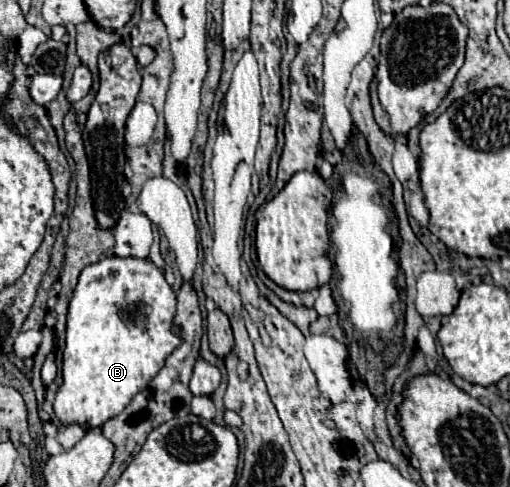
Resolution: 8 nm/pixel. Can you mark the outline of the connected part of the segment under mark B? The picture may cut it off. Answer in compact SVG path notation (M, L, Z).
M105 256L103 260L99 260L97 264L89 264L83 268L79 282L73 290L73 298L69 302L69 314L67 314L67 346L63 352L63 386L57 390L57 398L53 404L53 410L57 414L57 418L63 424L87 424L87 426L103 426L107 420L119 416L125 406L133 400L133 396L137 392L141 392L143 388L147 388L147 384L157 376L157 372L165 366L165 360L169 358L169 354L181 344L181 336L175 332L173 326L173 316L175 316L175 304L177 304L177 296L173 292L173 288L169 286L169 282L163 276L163 270L159 270L149 258L119 258L119 256Z

